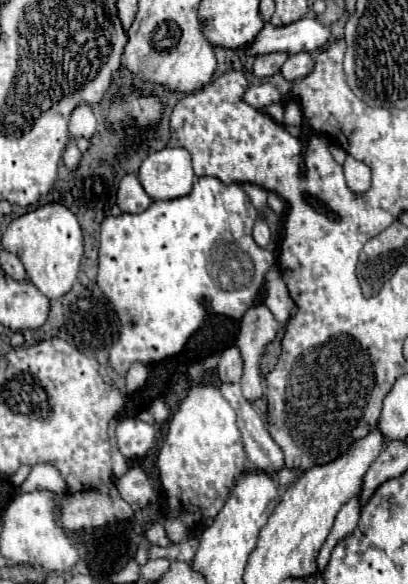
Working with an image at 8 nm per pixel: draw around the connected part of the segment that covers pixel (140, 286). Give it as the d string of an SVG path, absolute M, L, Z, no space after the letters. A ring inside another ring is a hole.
M201 176L195 180L193 190L187 196L175 200L155 200L141 214L107 216L101 222L97 286L109 298L121 320L121 336L119 342L113 344L109 356L117 374L125 376L135 360L151 364L163 360L165 356L179 354L207 316L221 314L239 320L245 310L255 304L263 278L275 264L275 254L257 246L251 236L255 220L257 210L239 184L225 186L217 178ZM233 214L237 214L245 224L245 236L235 240L235 246L229 230L229 216Z

